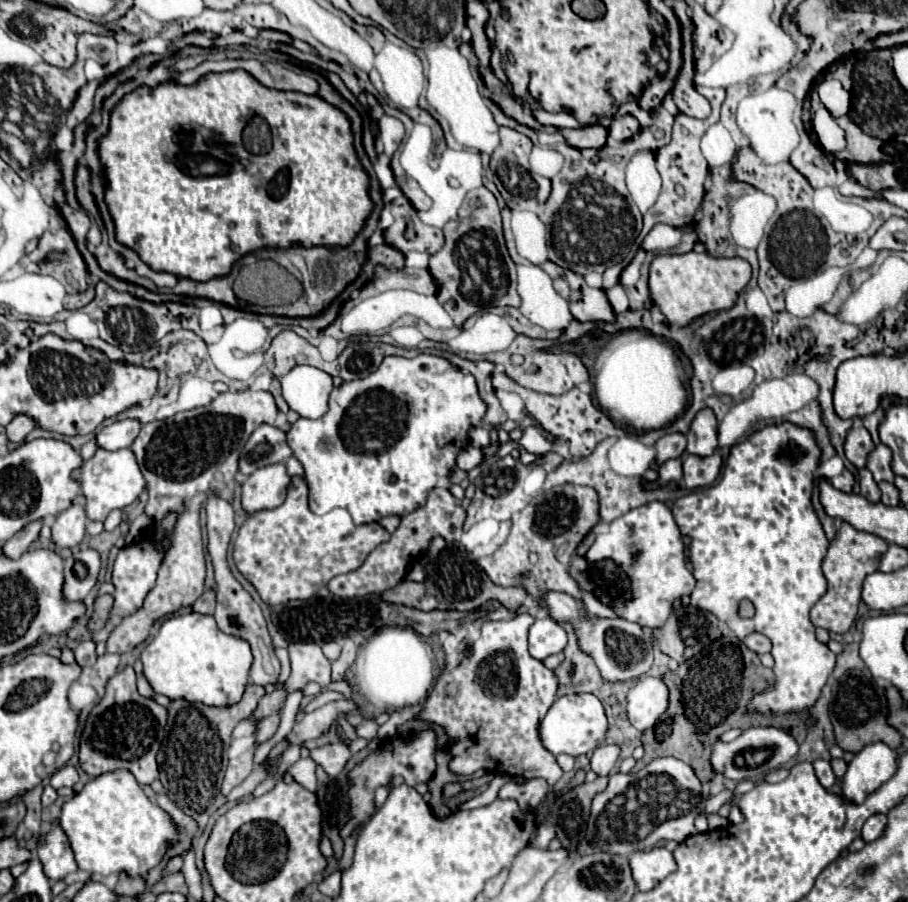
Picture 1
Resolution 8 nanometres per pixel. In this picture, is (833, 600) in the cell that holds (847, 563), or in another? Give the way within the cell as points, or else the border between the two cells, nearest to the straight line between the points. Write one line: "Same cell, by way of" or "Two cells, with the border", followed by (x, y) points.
Same cell, by way of (839, 590)

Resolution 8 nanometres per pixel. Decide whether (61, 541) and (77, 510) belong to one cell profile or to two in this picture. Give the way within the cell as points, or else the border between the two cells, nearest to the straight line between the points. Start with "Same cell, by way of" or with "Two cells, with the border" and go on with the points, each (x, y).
Same cell, by way of (67, 526)

